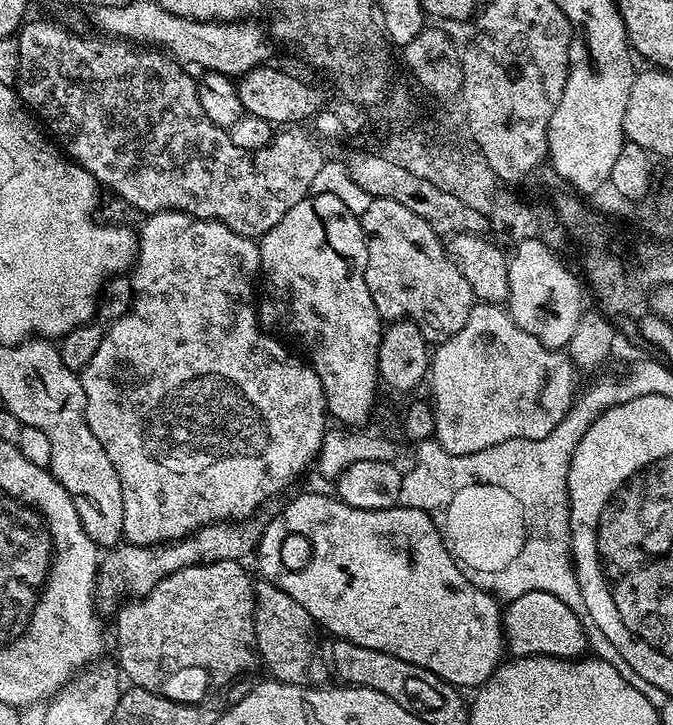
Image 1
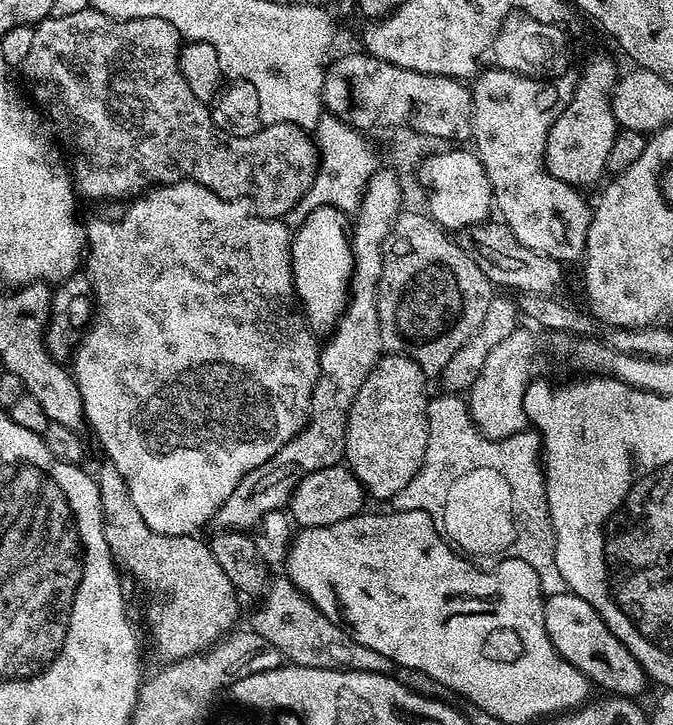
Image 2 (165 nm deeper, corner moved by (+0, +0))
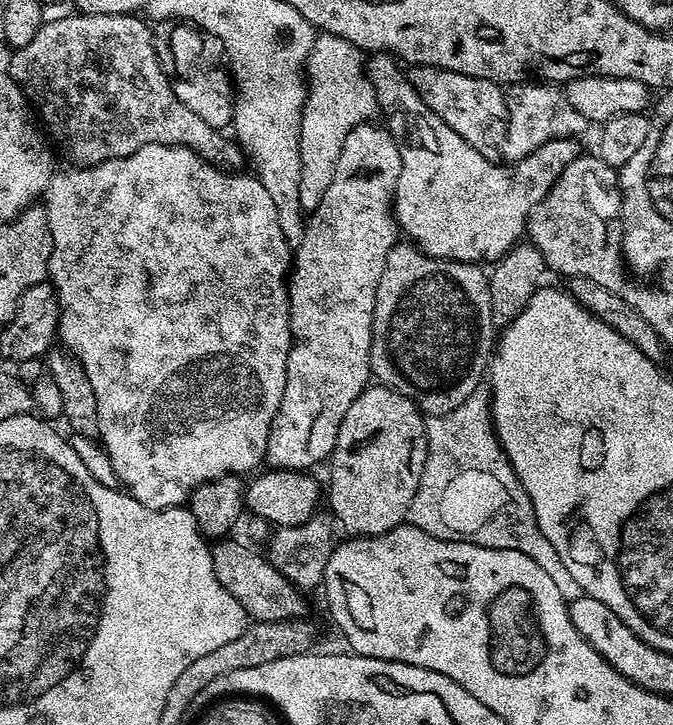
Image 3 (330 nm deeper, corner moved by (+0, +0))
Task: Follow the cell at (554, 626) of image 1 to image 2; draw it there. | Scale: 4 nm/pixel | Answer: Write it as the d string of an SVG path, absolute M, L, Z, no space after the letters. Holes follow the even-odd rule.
M573 592L554 594L547 597L544 602L544 626L554 650L570 662L593 685L605 688L605 693L616 698L636 698L644 687L649 687L650 681L642 670L642 666L626 650L622 642L618 642L616 635L602 622L598 610L586 602L586 598L578 598Z

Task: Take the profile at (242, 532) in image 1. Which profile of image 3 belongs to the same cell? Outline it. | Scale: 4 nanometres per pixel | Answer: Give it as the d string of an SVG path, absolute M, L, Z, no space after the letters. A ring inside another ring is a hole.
M359 124L350 130L334 178L322 202L307 213L302 238L294 245L288 278L292 349L286 362L286 390L268 435L266 460L273 469L312 470L315 464L323 465L338 442L338 426L346 410L370 384L376 291L386 258L398 243L394 201L398 174L402 174L396 139L387 127L377 124Z

